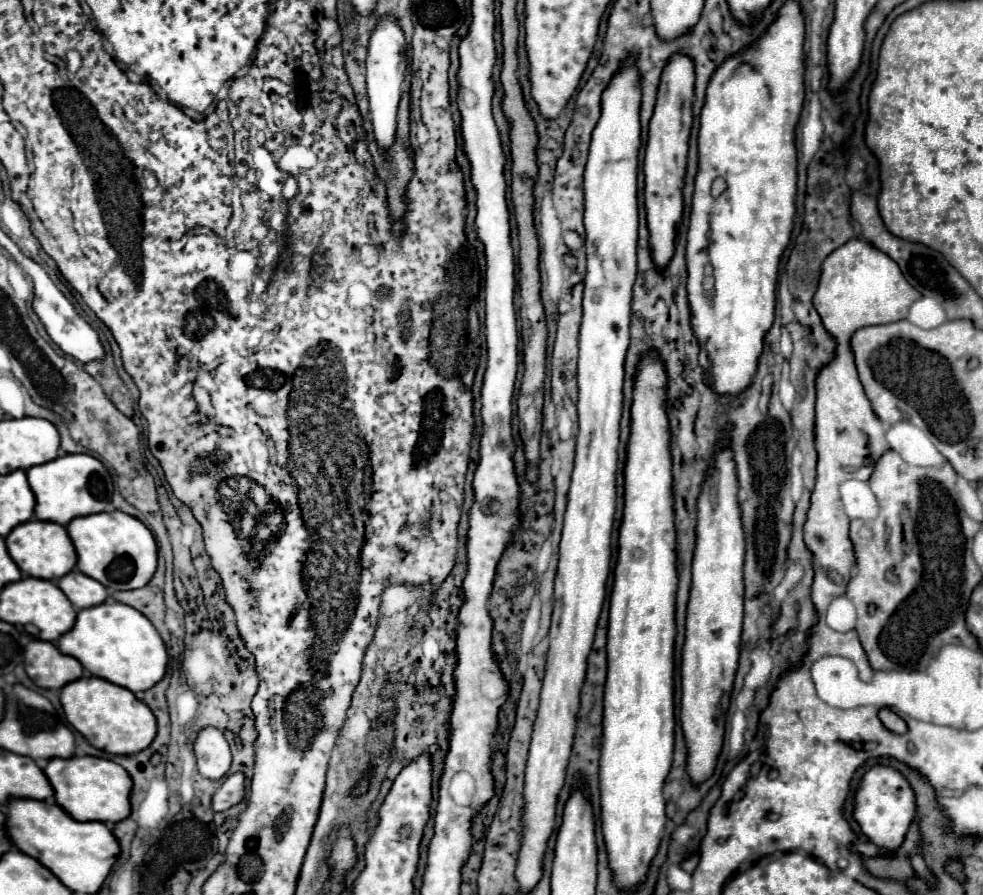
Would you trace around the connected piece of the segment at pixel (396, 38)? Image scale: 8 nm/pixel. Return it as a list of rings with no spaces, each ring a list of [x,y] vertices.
[[[384,15],[372,33],[366,57],[366,86],[370,113],[372,113],[374,139],[376,139],[376,145],[384,151],[390,149],[396,141],[396,115],[398,115],[398,103],[402,93],[402,81],[406,75],[406,65],[408,61],[406,61],[404,33],[394,17]]]

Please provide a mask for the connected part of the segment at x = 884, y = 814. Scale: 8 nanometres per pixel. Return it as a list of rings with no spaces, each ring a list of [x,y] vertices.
[[[876,765],[872,767],[860,783],[860,789],[856,791],[856,809],[854,809],[854,819],[858,821],[862,833],[876,845],[888,849],[888,851],[896,851],[902,841],[904,835],[912,823],[916,815],[916,803],[914,803],[914,791],[910,789],[908,781],[902,777],[902,773],[898,773],[892,767],[882,767]]]

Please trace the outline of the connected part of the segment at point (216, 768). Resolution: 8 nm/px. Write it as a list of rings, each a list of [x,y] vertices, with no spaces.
[[[206,727],[198,733],[194,743],[194,753],[198,759],[200,773],[208,779],[222,779],[232,765],[228,741],[214,727]]]

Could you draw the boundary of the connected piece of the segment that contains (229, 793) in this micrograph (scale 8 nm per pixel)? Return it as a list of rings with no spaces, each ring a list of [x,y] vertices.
[[[234,773],[230,775],[222,787],[214,793],[214,799],[212,799],[212,809],[214,811],[226,811],[230,809],[232,805],[240,803],[244,799],[244,773]]]

